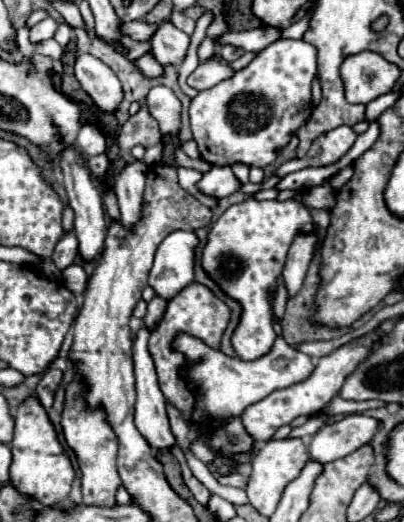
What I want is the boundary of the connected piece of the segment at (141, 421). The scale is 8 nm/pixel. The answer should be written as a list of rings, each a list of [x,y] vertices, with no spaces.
[[[141,326],[133,338],[133,362],[135,362],[135,382],[137,382],[135,426],[153,450],[161,450],[161,448],[173,446],[175,438],[173,438],[171,428],[169,428],[169,420],[165,414],[165,396],[157,384],[157,372],[155,372],[155,364],[153,364],[153,358],[149,354],[149,348],[147,348],[147,340],[149,340],[149,330],[145,326]]]

